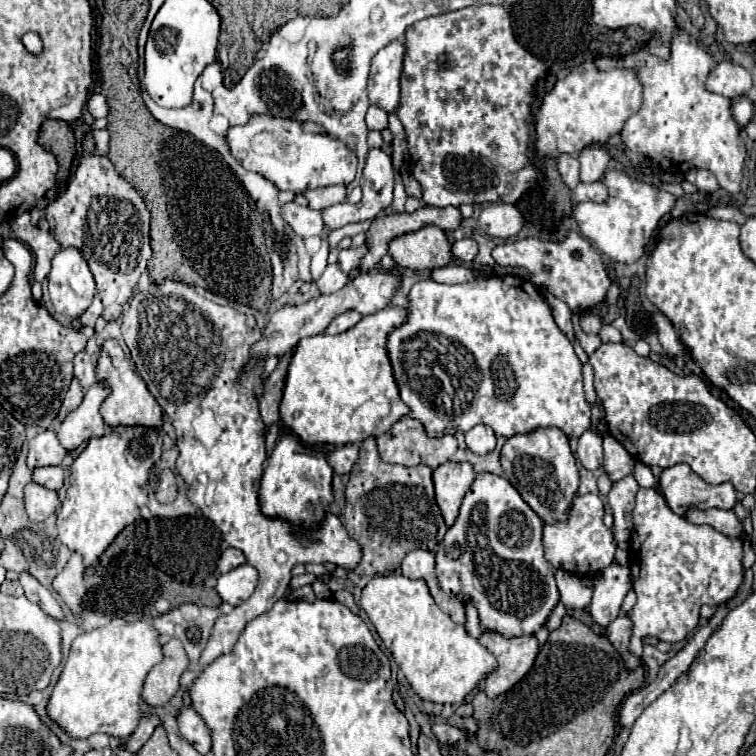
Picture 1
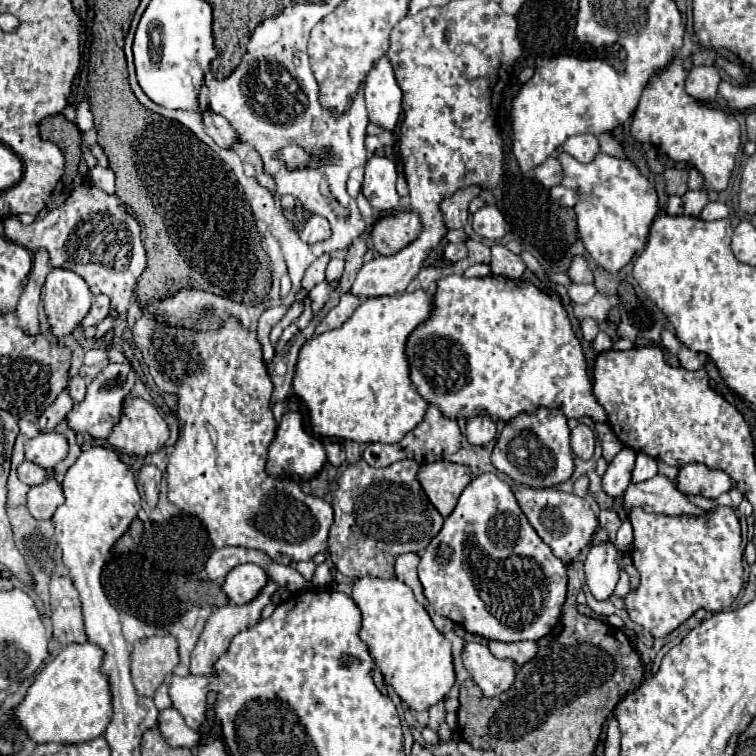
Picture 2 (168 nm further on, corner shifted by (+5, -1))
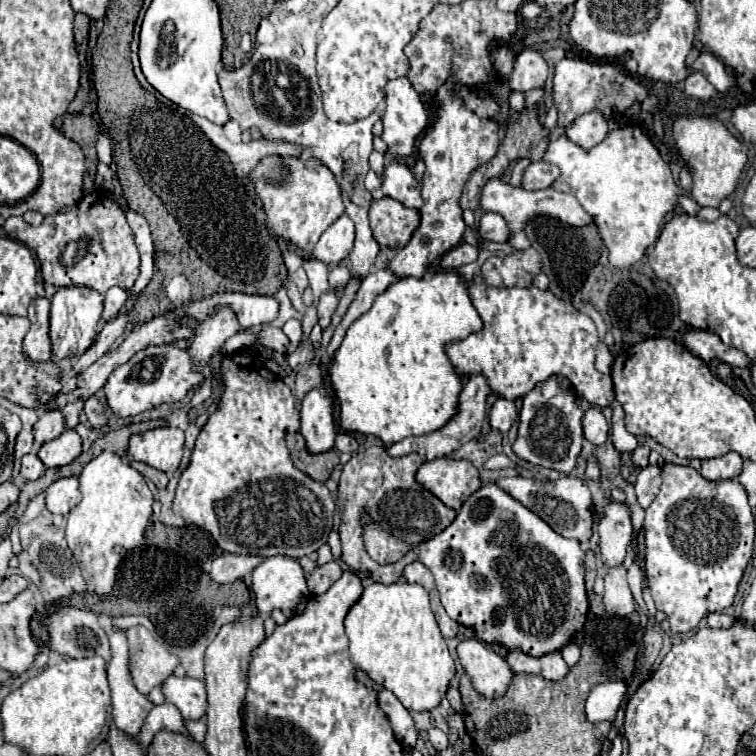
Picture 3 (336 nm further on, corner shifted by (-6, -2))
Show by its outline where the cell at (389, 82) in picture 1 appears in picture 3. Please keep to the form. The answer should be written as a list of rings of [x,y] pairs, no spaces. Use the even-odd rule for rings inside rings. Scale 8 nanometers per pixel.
[[[403,77],[403,79],[395,79],[395,81],[387,83],[387,111],[383,117],[383,125],[385,125],[385,129],[383,129],[381,137],[393,155],[407,157],[407,155],[415,153],[419,137],[431,125],[431,117],[429,117],[427,107],[423,105],[419,93],[409,83],[409,79]]]

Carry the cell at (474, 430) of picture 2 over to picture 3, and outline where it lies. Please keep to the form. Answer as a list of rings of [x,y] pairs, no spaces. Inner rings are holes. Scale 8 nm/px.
[[[499,397],[491,409],[491,415],[489,415],[489,423],[493,429],[505,433],[509,431],[509,427],[515,423],[515,419],[519,417],[517,413],[517,403],[511,401],[511,399],[503,399]]]

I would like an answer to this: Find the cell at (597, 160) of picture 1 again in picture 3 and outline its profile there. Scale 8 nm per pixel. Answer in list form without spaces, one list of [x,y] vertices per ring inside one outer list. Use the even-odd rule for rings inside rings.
[[[589,111],[579,115],[579,119],[575,119],[575,123],[565,129],[565,135],[583,149],[591,149],[605,139],[607,131],[609,127],[605,115],[601,111]]]

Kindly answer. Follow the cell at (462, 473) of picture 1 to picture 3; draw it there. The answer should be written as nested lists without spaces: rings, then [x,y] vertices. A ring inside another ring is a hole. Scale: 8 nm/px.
[[[451,457],[425,461],[419,467],[415,479],[455,511],[459,511],[463,501],[481,487],[479,471],[475,465]]]

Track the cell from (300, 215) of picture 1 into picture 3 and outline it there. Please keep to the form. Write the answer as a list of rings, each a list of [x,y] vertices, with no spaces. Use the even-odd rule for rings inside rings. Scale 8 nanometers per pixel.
[[[341,215],[319,239],[313,255],[323,263],[341,263],[351,253],[355,241],[355,227],[347,215]]]

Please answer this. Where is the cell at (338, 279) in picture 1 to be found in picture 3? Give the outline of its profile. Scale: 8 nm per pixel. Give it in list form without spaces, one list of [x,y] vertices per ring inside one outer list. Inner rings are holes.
[[[329,291],[329,293],[325,293],[325,295],[321,297],[321,301],[319,301],[319,305],[317,305],[317,311],[319,311],[319,325],[321,325],[321,329],[327,329],[327,327],[329,327],[329,323],[331,323],[331,315],[335,313],[337,303],[339,303],[339,299],[337,299],[337,295],[335,295],[333,291]]]

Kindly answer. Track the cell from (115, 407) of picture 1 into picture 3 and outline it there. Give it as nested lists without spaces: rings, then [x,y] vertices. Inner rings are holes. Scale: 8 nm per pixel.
[[[161,427],[139,435],[129,441],[129,455],[163,473],[173,473],[181,465],[185,437],[181,429]]]

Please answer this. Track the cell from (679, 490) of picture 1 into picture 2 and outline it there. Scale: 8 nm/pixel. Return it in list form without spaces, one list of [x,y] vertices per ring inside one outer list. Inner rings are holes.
[[[688,464],[680,468],[676,488],[684,494],[716,500],[720,494],[730,492],[732,478],[722,470],[708,470],[704,464]]]

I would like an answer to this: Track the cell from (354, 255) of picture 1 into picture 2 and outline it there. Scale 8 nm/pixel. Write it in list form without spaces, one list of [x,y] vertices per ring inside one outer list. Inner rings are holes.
[[[332,258],[330,264],[328,264],[328,268],[326,268],[326,278],[332,282],[332,280],[340,278],[342,272],[344,272],[344,260],[340,260],[340,258]]]

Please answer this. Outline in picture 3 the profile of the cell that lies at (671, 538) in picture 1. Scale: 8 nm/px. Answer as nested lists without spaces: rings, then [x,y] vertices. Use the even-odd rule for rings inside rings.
[[[667,461],[661,473],[661,489],[645,509],[647,581],[655,607],[667,615],[671,631],[687,633],[709,613],[733,603],[741,575],[753,557],[755,521],[739,481],[707,481],[693,467]]]

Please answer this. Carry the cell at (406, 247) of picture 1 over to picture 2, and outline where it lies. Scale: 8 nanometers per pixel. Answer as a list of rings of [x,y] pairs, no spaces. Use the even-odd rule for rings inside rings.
[[[400,212],[388,218],[380,218],[372,228],[372,244],[382,256],[392,256],[404,246],[412,244],[422,230],[420,216],[416,212]]]

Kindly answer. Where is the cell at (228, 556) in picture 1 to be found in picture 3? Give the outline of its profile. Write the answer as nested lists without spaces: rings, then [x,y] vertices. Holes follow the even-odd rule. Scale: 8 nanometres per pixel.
[[[223,553],[213,561],[211,579],[217,583],[233,583],[235,579],[245,579],[261,563],[261,557],[255,555],[231,555]]]

